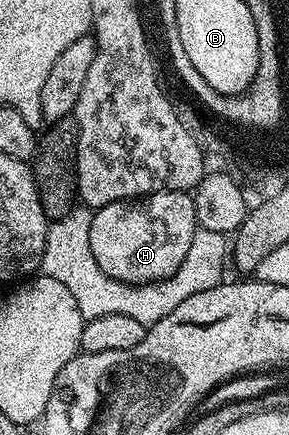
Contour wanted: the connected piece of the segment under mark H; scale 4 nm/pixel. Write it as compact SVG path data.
M156 191L155 194L139 199L112 203L96 208L89 220L89 248L107 277L124 283L157 283L169 279L183 265L187 249L191 249L191 237L197 232L197 214L193 195L188 191Z

